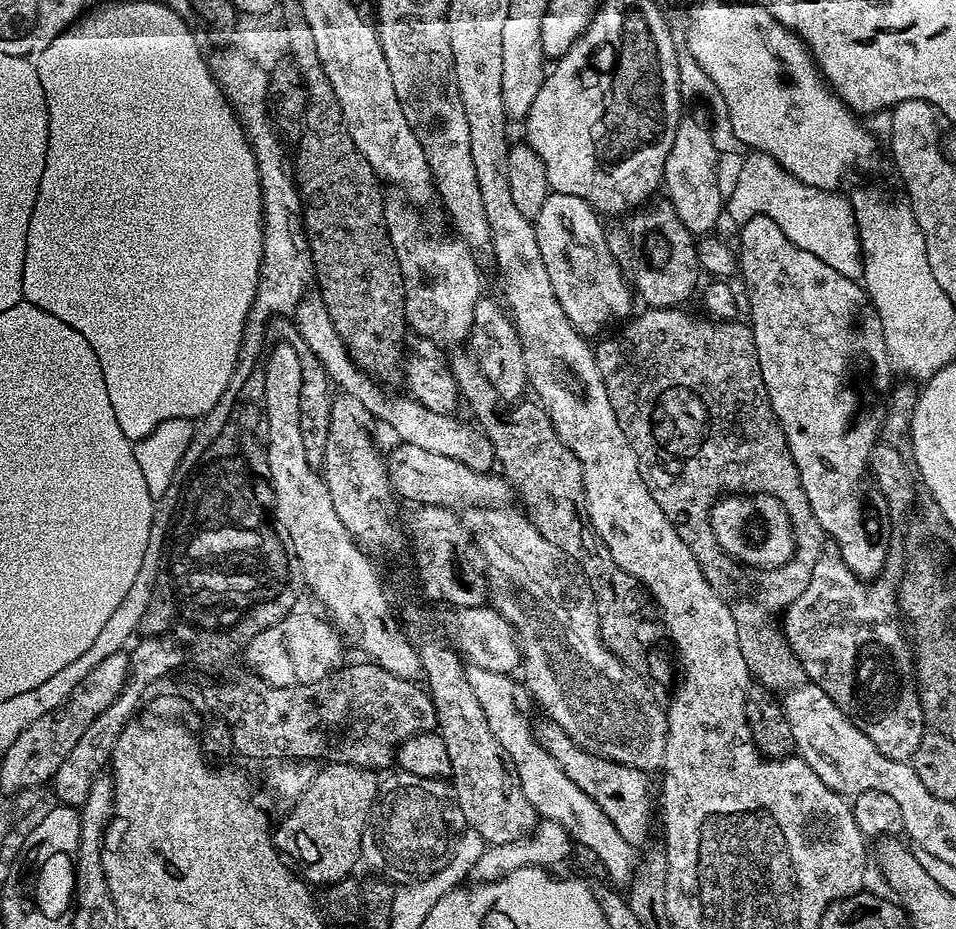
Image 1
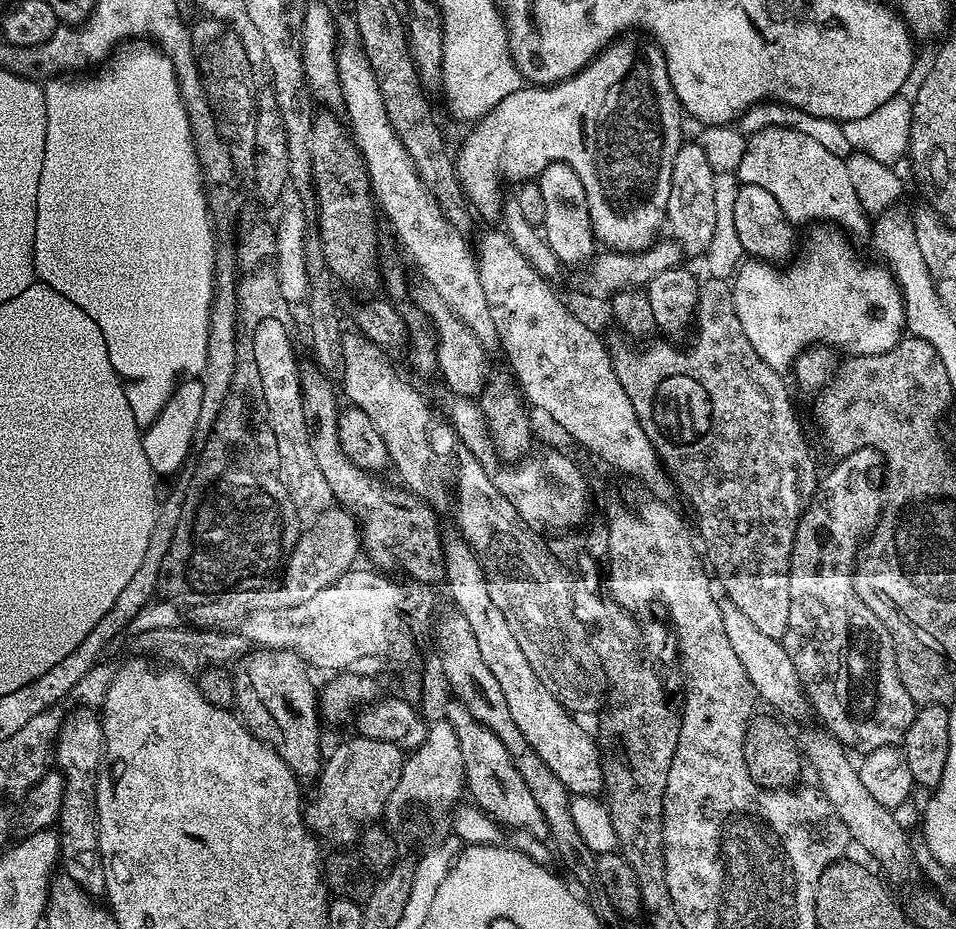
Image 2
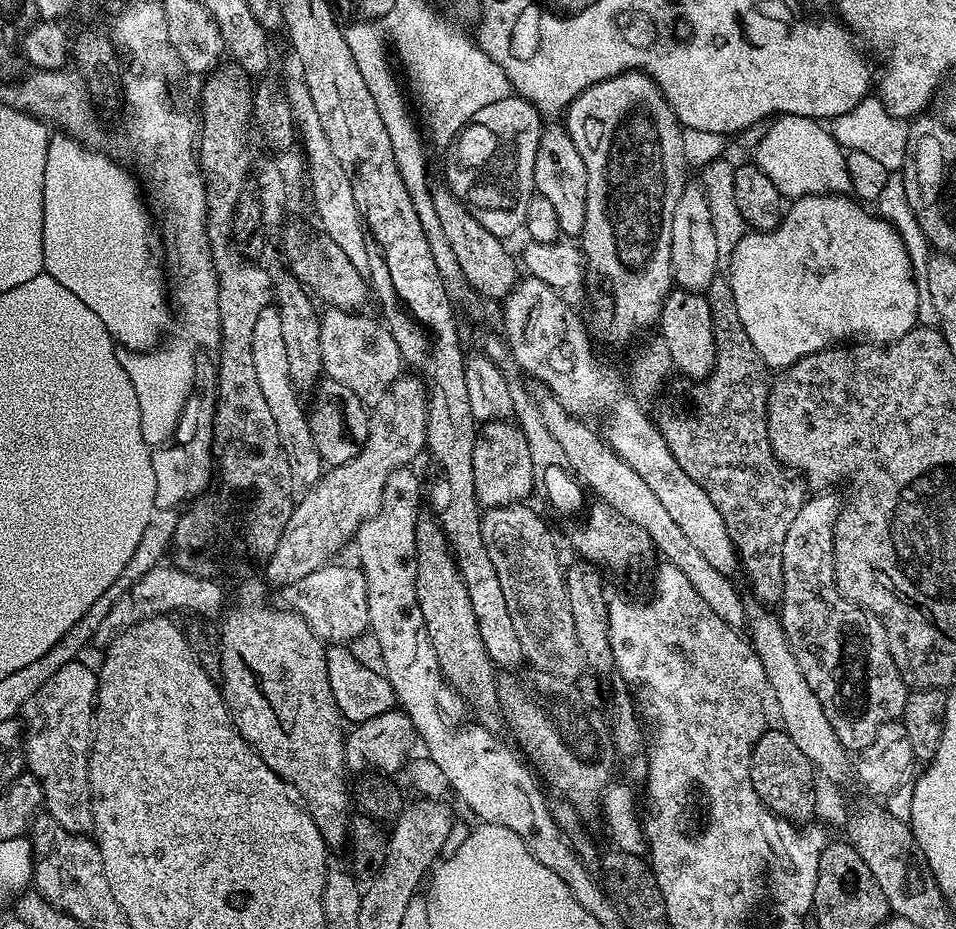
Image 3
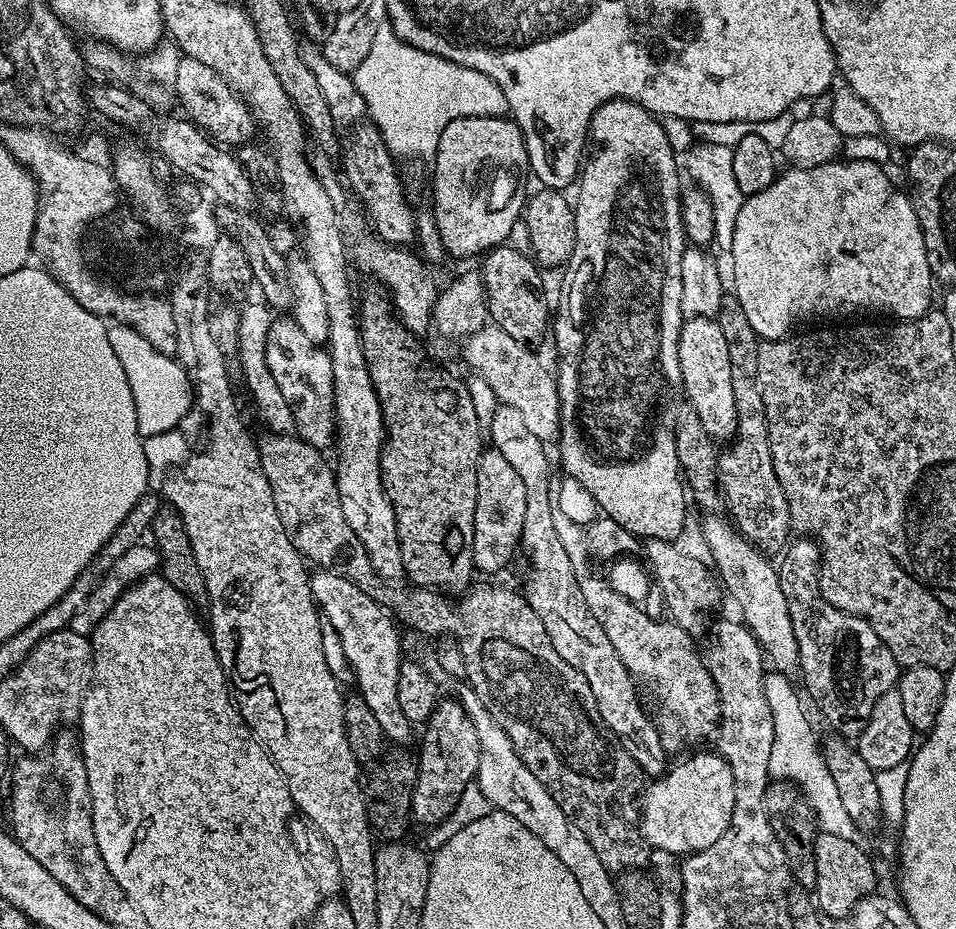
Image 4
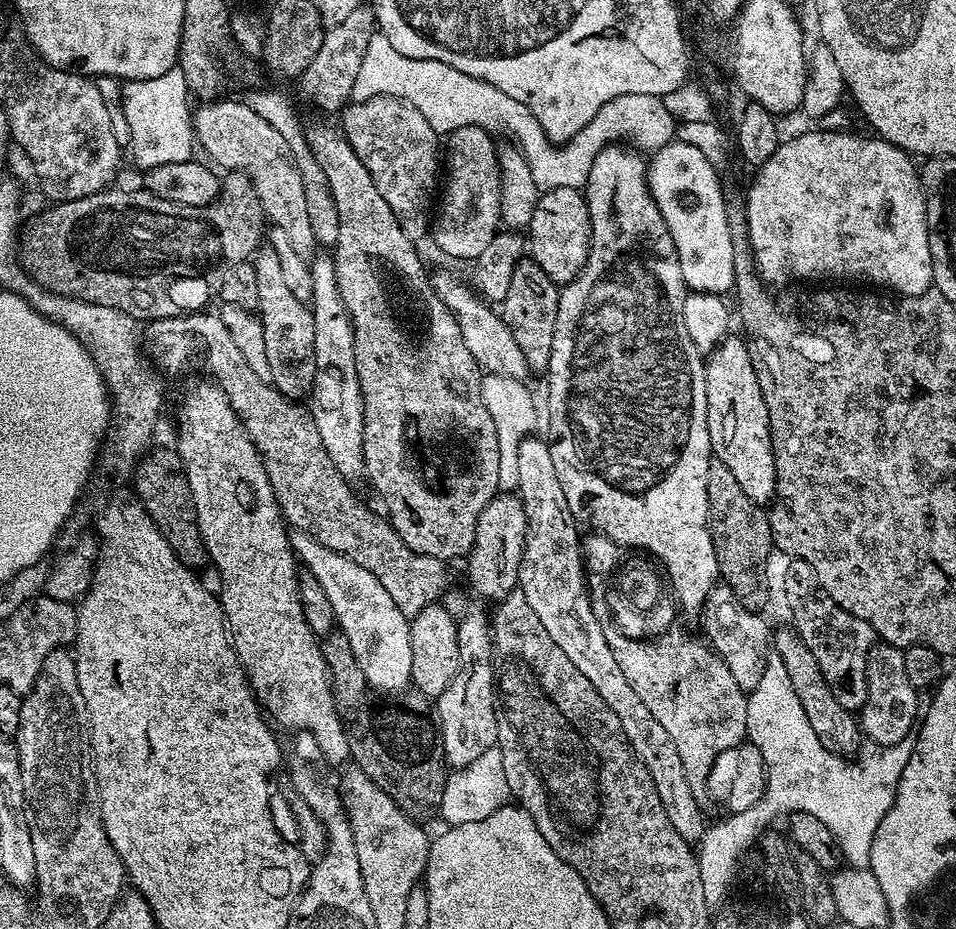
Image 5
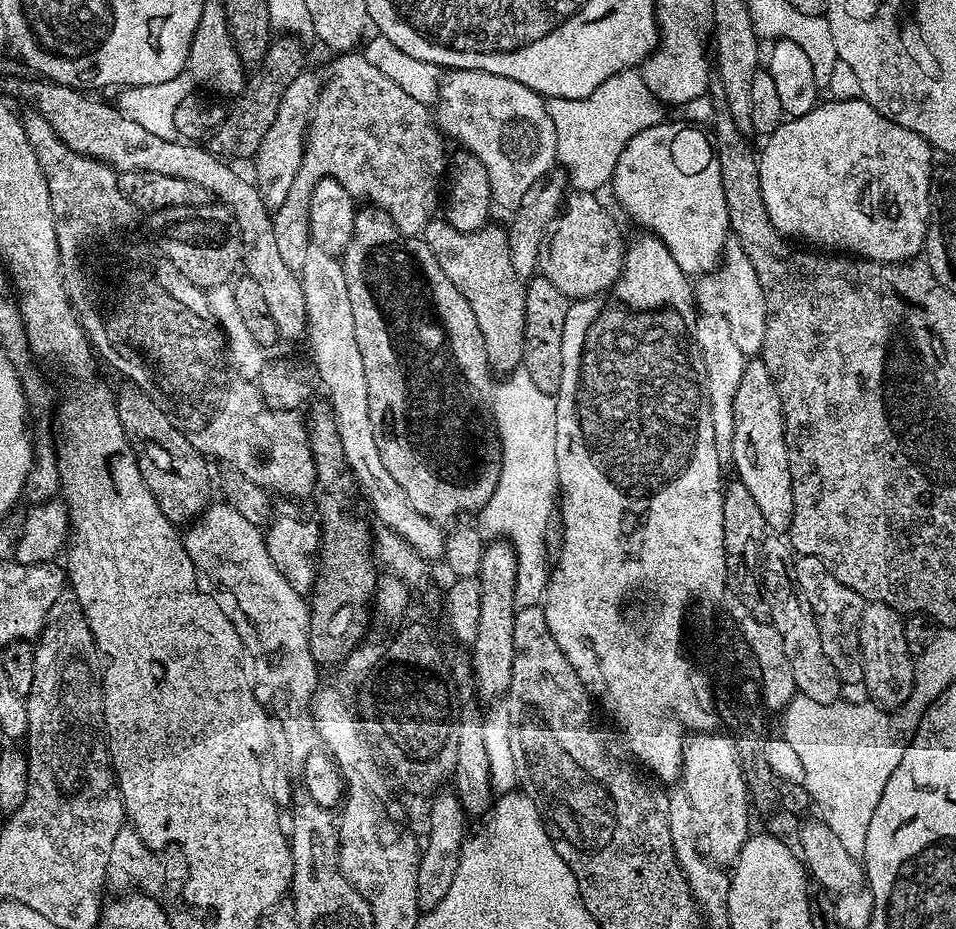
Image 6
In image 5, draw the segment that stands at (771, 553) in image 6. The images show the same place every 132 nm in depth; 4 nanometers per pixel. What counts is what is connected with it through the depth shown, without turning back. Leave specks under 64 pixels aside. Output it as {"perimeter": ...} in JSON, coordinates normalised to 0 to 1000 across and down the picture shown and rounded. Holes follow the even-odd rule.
{"perimeter":[[[832,679],[811,681],[810,700],[816,705],[816,712],[822,717],[822,726],[826,726],[826,738],[831,738],[831,747],[835,747],[835,756],[839,756],[839,764],[843,764],[843,773],[847,773],[847,781],[851,790],[856,790],[856,799],[864,803],[864,807],[873,809],[876,814],[891,816],[902,804],[902,785],[896,772],[868,747],[868,738],[864,738],[864,730],[860,730],[860,721],[856,721],[856,713],[851,713],[851,704],[837,690]]]}

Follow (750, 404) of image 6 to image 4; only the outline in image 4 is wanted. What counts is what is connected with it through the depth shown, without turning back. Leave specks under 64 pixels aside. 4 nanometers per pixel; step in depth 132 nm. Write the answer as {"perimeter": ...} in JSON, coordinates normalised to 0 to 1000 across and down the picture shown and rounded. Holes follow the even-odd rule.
{"perimeter":[[[722,340],[717,343],[711,363],[709,364],[709,390],[713,394],[713,422],[719,434],[730,446],[738,467],[743,467],[746,475],[762,476],[770,468],[770,455],[772,454],[772,441],[768,428],[768,416],[766,414],[766,399],[764,398],[764,372],[759,368],[759,360],[755,360],[755,351],[752,343],[743,340]]]}

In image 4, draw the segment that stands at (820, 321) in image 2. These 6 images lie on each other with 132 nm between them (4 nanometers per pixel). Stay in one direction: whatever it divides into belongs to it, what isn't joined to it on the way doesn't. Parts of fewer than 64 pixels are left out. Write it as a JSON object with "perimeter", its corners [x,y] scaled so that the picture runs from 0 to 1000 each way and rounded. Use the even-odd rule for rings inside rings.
{"perimeter":[[[876,170],[869,175],[857,177],[854,180],[840,179],[824,179],[824,182],[817,184],[810,196],[805,196],[805,200],[801,200],[801,205],[797,205],[788,211],[778,212],[778,221],[772,229],[772,237],[768,242],[768,258],[764,270],[766,277],[766,301],[764,297],[764,310],[770,321],[770,326],[776,329],[776,335],[780,337],[780,342],[785,347],[785,351],[789,351],[792,363],[796,367],[801,366],[818,366],[821,365],[829,356],[828,349],[833,349],[836,344],[845,344],[848,340],[866,340],[869,336],[883,336],[886,332],[922,332],[925,336],[930,336],[930,341],[936,342],[938,346],[942,344],[958,344],[962,340],[967,340],[976,330],[975,327],[975,306],[977,307],[977,298],[973,291],[973,282],[969,278],[969,260],[964,256],[964,248],[962,240],[958,234],[958,227],[954,221],[953,214],[949,210],[946,211],[941,207],[937,207],[937,202],[933,199],[931,191],[925,186],[926,182],[918,177],[903,177],[902,174],[893,174],[892,172],[882,172]]]}

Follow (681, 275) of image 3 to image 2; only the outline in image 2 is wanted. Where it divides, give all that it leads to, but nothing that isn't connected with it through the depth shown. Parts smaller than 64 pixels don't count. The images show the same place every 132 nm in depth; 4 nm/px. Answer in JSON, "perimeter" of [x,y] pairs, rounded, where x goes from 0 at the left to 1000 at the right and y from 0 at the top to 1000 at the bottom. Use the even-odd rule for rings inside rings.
{"perimeter":[[[712,154],[709,166],[705,170],[705,179],[701,187],[701,217],[697,234],[698,244],[703,244],[702,257],[710,260],[712,268],[728,278],[735,277],[747,249],[747,194],[750,186],[743,174],[738,174],[738,166],[734,163],[732,154]]]}

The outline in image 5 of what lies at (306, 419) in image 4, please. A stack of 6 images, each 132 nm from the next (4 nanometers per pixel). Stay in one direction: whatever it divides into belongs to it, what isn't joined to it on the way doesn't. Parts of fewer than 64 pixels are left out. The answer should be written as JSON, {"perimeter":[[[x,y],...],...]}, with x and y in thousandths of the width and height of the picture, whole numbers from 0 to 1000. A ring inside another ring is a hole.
{"perimeter":[[[273,265],[268,268],[266,279],[266,299],[270,299],[270,329],[268,336],[274,347],[274,360],[278,360],[278,390],[282,390],[283,414],[290,418],[293,425],[301,431],[317,432],[325,423],[331,411],[331,391],[328,390],[328,342],[326,333],[319,324],[308,321],[297,301],[295,286],[291,273],[287,273],[283,265]]]}

